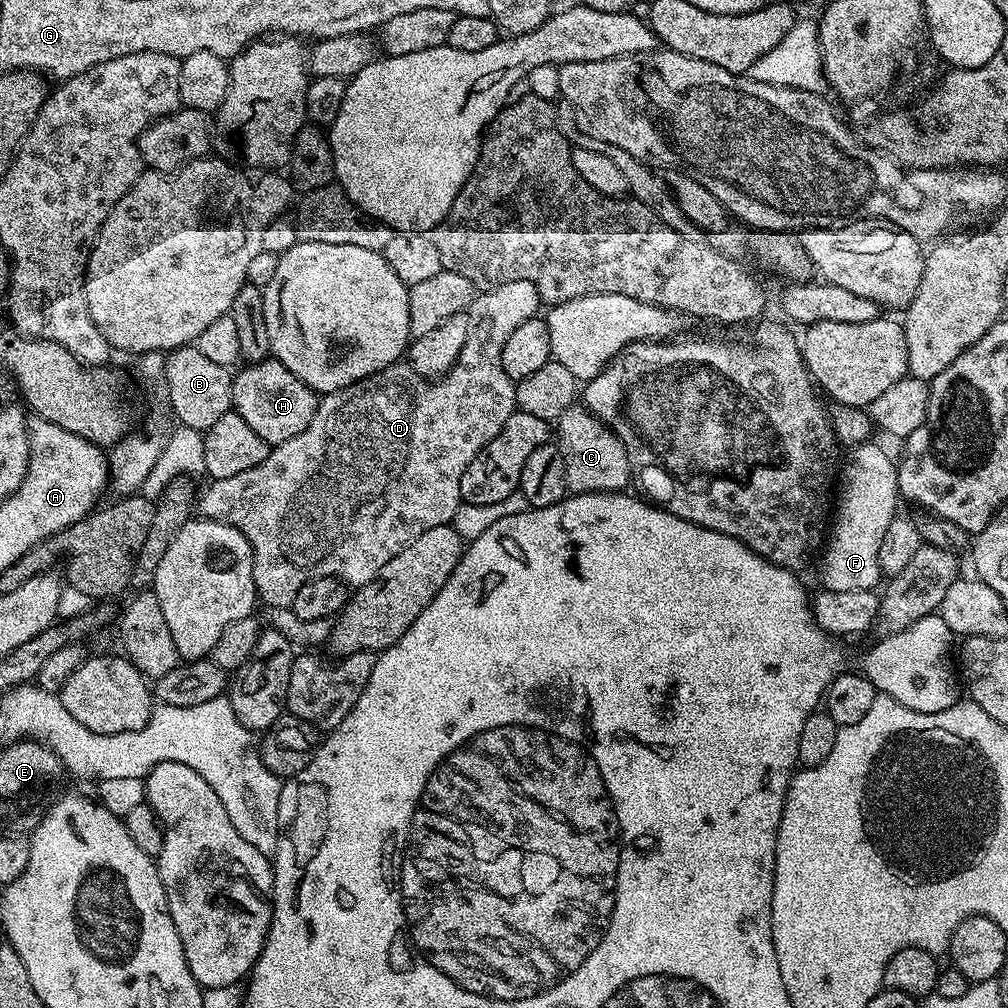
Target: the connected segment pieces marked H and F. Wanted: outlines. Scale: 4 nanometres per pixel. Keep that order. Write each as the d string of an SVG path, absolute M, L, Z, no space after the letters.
M275 358L248 362L243 367L244 369L240 373L237 371L232 378L234 411L242 418L246 418L247 424L258 433L258 438L262 438L270 446L286 442L286 438L294 438L294 434L302 434L302 430L310 426L310 418L314 418L318 399L317 393L313 392L311 386L302 382L281 360Z
M865 442L851 449L852 457L848 465L843 465L842 476L848 481L844 484L844 493L839 493L838 503L834 508L834 519L822 548L824 565L820 576L824 579L823 587L827 590L866 590L873 591L881 583L882 573L878 562L878 546L882 546L882 534L890 526L892 517L897 515L895 459L891 460L878 445Z

